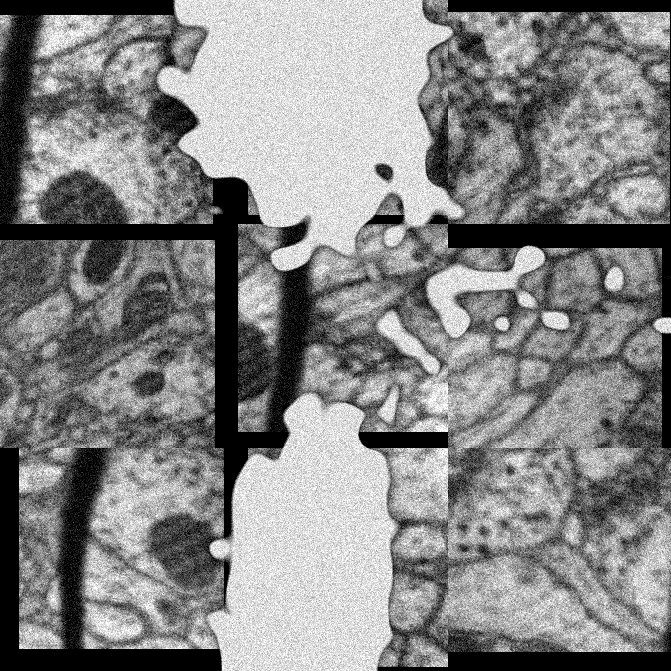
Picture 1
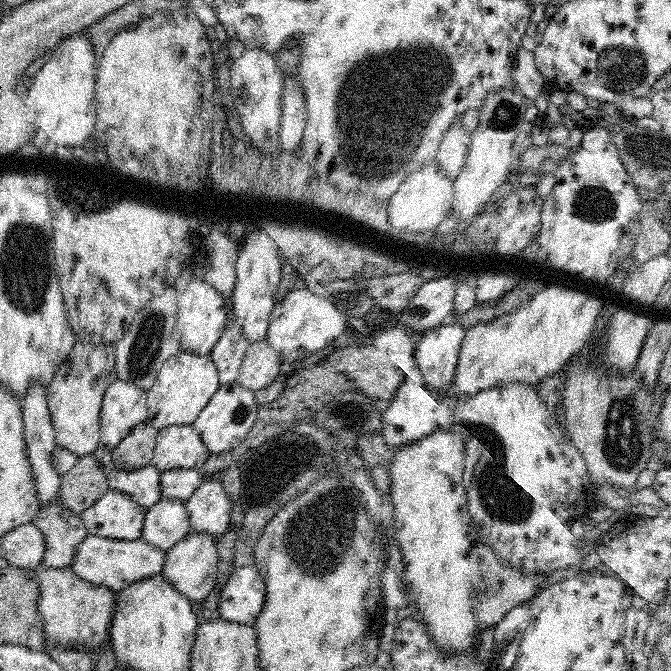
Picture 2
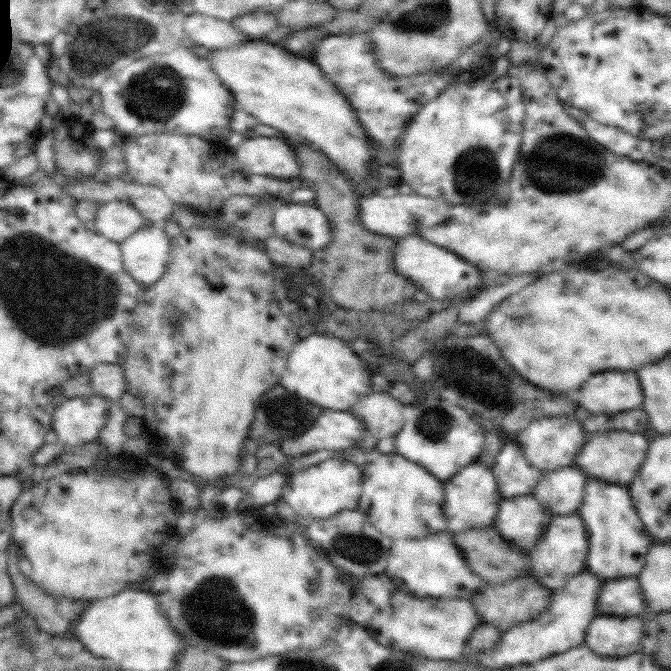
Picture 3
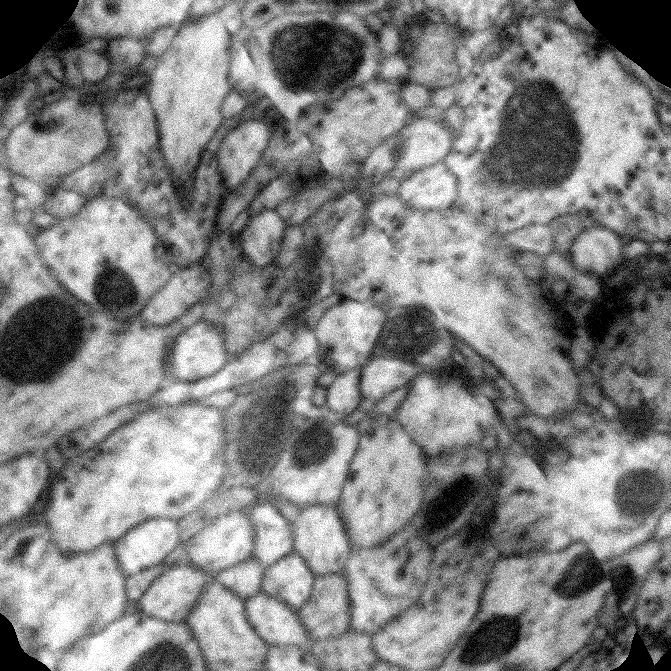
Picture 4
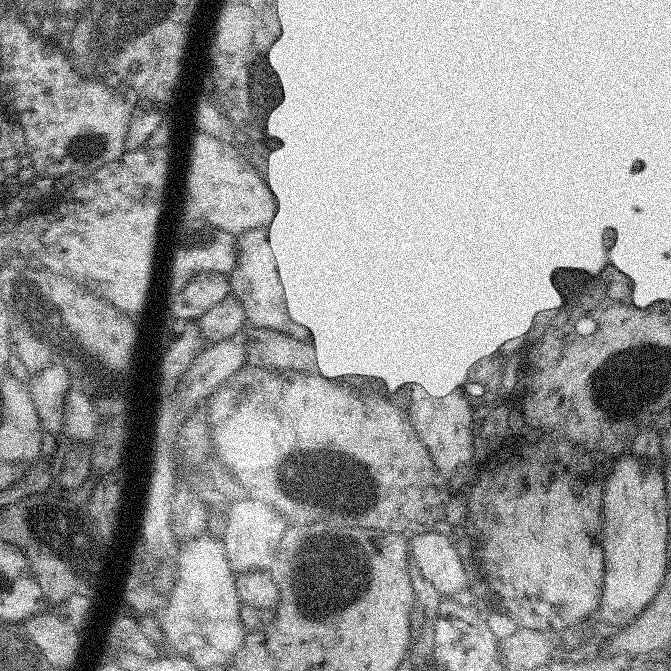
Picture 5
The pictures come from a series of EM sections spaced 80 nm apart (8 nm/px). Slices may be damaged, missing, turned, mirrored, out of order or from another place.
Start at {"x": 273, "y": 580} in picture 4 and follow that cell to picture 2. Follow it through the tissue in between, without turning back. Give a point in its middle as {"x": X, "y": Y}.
{"x": 142, "y": 483}

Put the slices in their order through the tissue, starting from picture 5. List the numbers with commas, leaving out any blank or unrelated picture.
5, 1, 2, 3, 4

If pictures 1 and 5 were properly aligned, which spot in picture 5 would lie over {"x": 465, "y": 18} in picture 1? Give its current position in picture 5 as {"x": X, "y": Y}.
{"x": 54, "y": 150}

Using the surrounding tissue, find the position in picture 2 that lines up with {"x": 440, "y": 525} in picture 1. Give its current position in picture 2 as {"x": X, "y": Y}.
{"x": 245, "y": 627}

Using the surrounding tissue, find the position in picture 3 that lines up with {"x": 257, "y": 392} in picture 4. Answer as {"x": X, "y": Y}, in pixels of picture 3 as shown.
{"x": 435, "y": 335}

